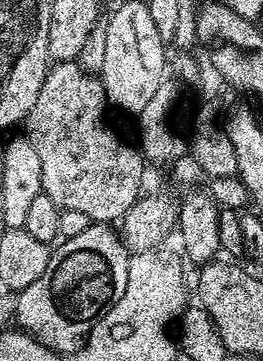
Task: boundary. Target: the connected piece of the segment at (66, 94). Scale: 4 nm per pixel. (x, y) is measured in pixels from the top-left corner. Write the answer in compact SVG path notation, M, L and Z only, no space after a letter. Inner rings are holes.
M63 60L47 71L44 86L40 86L40 95L36 98L36 106L32 106L24 121L25 135L30 144L36 146L36 155L40 158L42 191L52 198L52 202L56 202L59 210L81 210L83 214L88 214L92 222L121 221L143 191L144 157L133 143L125 144L106 125L106 110L108 103L101 79L87 72L80 63Z

